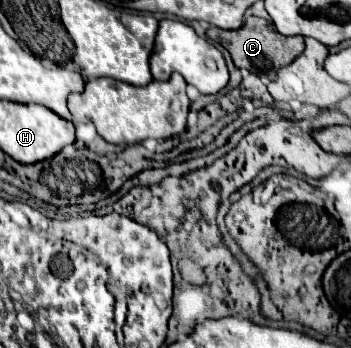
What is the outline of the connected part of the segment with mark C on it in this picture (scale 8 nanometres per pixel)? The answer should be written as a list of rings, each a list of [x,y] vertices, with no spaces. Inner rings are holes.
[[[254,16],[246,18],[244,26],[238,30],[228,32],[228,30],[220,30],[220,28],[212,26],[206,34],[212,42],[222,44],[230,52],[236,68],[250,70],[252,74],[258,74],[266,82],[276,78],[276,72],[280,70],[280,66],[292,64],[304,52],[304,38],[302,36],[280,36],[280,32],[276,32],[272,22],[266,22],[262,18],[254,18]]]

